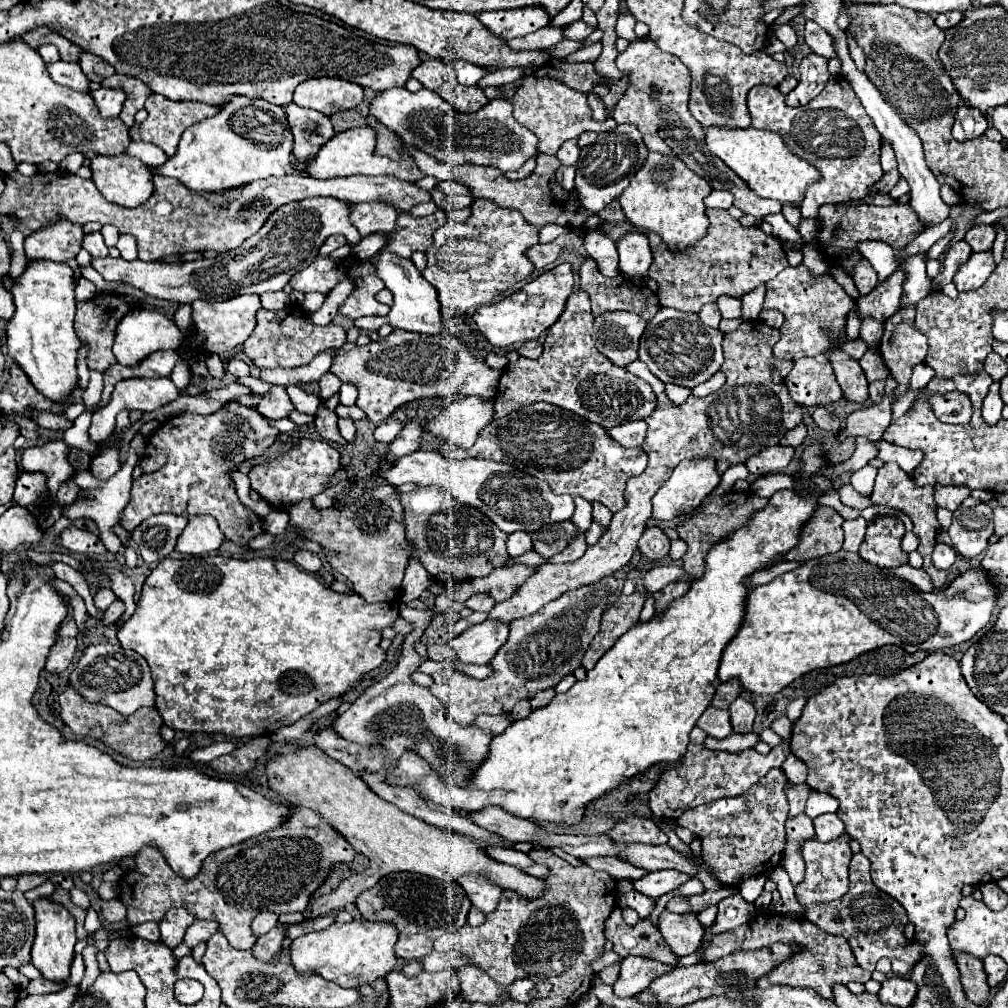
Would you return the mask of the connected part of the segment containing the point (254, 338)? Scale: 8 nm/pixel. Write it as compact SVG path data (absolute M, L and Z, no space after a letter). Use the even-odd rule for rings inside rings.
M289 304L281 312L265 310L261 308L257 312L257 328L251 334L251 338L243 344L245 354L261 368L261 370L273 370L273 368L299 368L307 366L311 358L327 348L337 348L345 344L345 330L335 324L327 326L313 326L307 320L307 312L301 306ZM259 330L265 330L259 334Z

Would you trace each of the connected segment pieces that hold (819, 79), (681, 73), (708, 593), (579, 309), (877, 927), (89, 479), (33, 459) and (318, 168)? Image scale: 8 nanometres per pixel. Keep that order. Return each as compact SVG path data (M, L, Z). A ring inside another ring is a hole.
M807 54L801 64L799 64L799 84L795 86L795 90L791 90L785 96L785 102L789 106L803 106L809 100L813 100L827 84L829 80L829 70L827 70L827 58L817 56L817 54Z
M639 38L635 42L631 42L627 46L627 50L617 56L617 68L625 74L625 78L629 80L629 86L627 86L625 94L619 98L619 102L615 104L615 108L609 112L609 118L613 118L619 124L633 124L633 126L639 128L641 134L655 134L655 136L663 138L673 148L673 152L693 172L697 172L699 176L709 180L711 188L731 190L735 194L735 206L739 210L743 210L745 214L763 218L763 216L767 216L771 212L781 212L781 208L783 208L781 202L757 196L717 156L713 158L713 154L703 148L705 146L703 144L703 126L697 124L697 120L691 116L691 112L687 108L689 86L691 86L689 68L679 58L659 50L649 38ZM655 86L657 86L657 90L661 94L659 94L657 100L649 100L649 92Z
M793 490L775 492L769 498L769 504L759 510L747 526L733 532L725 544L719 542L709 550L705 574L697 578L689 592L675 600L663 616L633 626L613 648L609 648L609 652L605 652L595 668L587 672L585 680L575 682L563 694L555 694L545 708L531 710L527 718L515 720L505 732L497 734L489 744L487 758L473 770L465 786L453 786L439 778L437 772L433 772L433 768L429 768L429 764L425 764L415 752L405 752L393 770L385 774L385 782L413 788L433 806L447 806L463 814L475 814L487 806L499 806L519 818L573 826L581 822L585 808L591 802L599 800L613 788L619 788L623 782L659 762L679 762L685 756L691 728L715 694L721 652L743 622L745 596L749 592L743 586L745 576L771 566L777 554L785 554L797 544L799 528L817 508L817 496L819 492L813 492L811 498L803 498Z
M577 290L569 296L567 308L559 320L547 330L543 354L537 360L521 356L517 362L505 366L495 396L495 418L539 400L571 410L603 428L647 418L657 406L657 398L651 386L645 380L633 376L627 368L621 368L609 358L601 356L601 352L597 352L589 340L591 326L593 314L589 296Z
M853 854L853 858L851 858L851 864L849 864L849 892L841 900L833 900L833 904L807 904L807 906L803 906L803 916L809 922L813 922L815 926L819 926L823 932L843 936L849 942L849 946L853 948L853 954L855 954L857 962L869 972L875 970L875 964L877 964L879 958L889 958L891 966L893 966L893 972L897 976L907 976L909 970L913 968L913 964L917 964L917 960L919 960L919 954L921 954L919 944L917 942L907 942L905 936L903 936L903 928L907 926L905 908L897 900L893 900L889 894L881 892L871 882L869 860L863 854Z
M137 434L137 436L131 440L131 444L129 444L129 458L121 464L121 470L119 470L113 478L109 478L109 480L105 480L105 482L93 478L93 474L91 474L89 470L79 470L73 480L75 480L75 484L77 484L81 490L85 490L85 492L91 496L91 500L81 500L81 502L77 500L77 502L73 502L71 506L65 506L65 508L63 508L63 516L67 516L69 520L79 520L79 518L91 518L91 520L95 520L97 526L99 526L99 538L101 538L101 542L105 544L105 547L111 554L117 554L121 547L123 547L118 536L114 532L111 532L111 526L117 524L117 520L119 520L119 516L121 516L121 512L123 512L121 508L125 508L125 504L129 502L129 490L131 490L131 482L133 482L131 472L133 472L133 468L139 464L139 460L141 460L141 456L143 456L143 452L145 452L145 444L147 444L147 438L143 438L141 434Z
M49 440L43 446L27 448L21 456L21 466L29 472L41 472L47 478L47 488L51 494L45 500L55 500L57 488L75 474L75 468L67 460L69 446L63 440Z
M369 126L345 130L341 134L335 134L327 144L323 144L313 160L303 162L303 168L313 178L335 178L335 176L353 176L353 174L365 174L365 176L393 176L397 180L415 182L423 178L423 172L415 166L411 158L405 160L391 160L387 156L377 156L375 152L375 130Z

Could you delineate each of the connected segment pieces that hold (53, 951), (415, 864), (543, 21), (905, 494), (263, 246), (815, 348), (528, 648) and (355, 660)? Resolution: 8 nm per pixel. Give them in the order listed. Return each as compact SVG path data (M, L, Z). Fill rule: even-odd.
M39 898L33 902L35 908L35 920L37 920L37 934L35 934L35 944L31 948L31 964L41 970L41 974L49 980L63 982L69 978L69 968L73 962L75 954L75 920L69 916L67 908L61 908L61 904L53 904L49 898Z
M301 746L295 752L269 758L265 764L265 774L271 790L297 806L301 804L319 812L345 836L345 840L355 850L369 858L369 870L365 872L365 878L347 878L341 886L343 894L337 894L335 890L329 896L319 896L311 904L311 912L315 916L323 916L331 910L353 904L361 892L373 888L383 876L403 870L419 872L439 880L485 876L495 886L501 886L501 890L513 890L527 900L537 900L537 896L541 896L545 890L545 880L529 876L521 868L493 860L475 840L425 824L423 820L399 810L395 804L385 802L361 780L361 776L355 776L349 768L329 758L317 746Z
M517 8L517 10L499 10L499 12L481 12L477 14L481 24L489 28L497 38L511 40L535 32L549 24L549 16L543 8Z
M887 462L885 466L879 468L879 474L875 478L875 490L871 494L871 502L873 504L885 504L885 506L891 506L891 508L899 508L905 514L909 514L909 518L913 522L913 534L919 540L917 552L923 556L923 568L931 576L933 586L941 588L947 582L947 574L941 572L941 570L935 570L933 564L931 564L931 552L933 552L933 546L935 546L935 532L939 530L937 504L935 504L933 492L935 492L933 486L915 486L913 480L909 480L909 476L895 462Z
M307 198L307 200L287 204L287 206L279 208L277 212L273 212L273 216L265 222L265 226L257 234L253 234L249 240L245 240L245 244L241 244L241 248L235 248L233 252L219 254L215 258L203 258L203 260L181 262L181 264L167 264L167 262L143 262L139 258L127 262L123 258L111 258L109 256L109 258L93 260L91 266L107 281L121 280L125 284L131 284L131 286L143 290L145 294L149 294L153 298L173 300L173 302L181 302L181 304L191 304L193 300L217 302L217 300L225 300L225 298L233 298L233 296L241 296L241 294L277 292L277 290L285 288L285 284L289 282L289 278L295 272L299 272L301 268L307 268L319 256L321 244L331 234L343 234L352 247L361 240L359 232L353 228L353 224L349 224L349 208L351 208L351 202L333 200L333 198Z
M803 264L799 266L787 266L781 274L777 274L767 284L767 294L763 302L763 310L779 310L785 316L785 324L779 328L781 340L773 346L773 356L779 360L799 360L803 356L815 356L825 350L829 350L833 344L845 344L847 342L847 314L851 310L851 296L833 280L833 276L813 276L809 274L809 268ZM837 334L837 340L831 340L831 336Z
M605 576L597 584L587 584L585 588L575 588L573 592L561 594L539 612L509 624L509 640L491 660L493 676L475 680L459 670L443 668L433 674L433 684L429 690L443 702L447 716L461 726L469 726L477 714L511 712L517 700L533 698L539 690L557 686L563 676L571 674L581 664L589 642L599 632L605 604L611 604L617 590L619 580L615 576Z
M203 556L203 558L181 558L181 560L161 560L159 566L147 576L141 598L137 602L135 614L119 628L117 638L123 648L131 648L139 652L149 668L155 682L157 694L157 710L163 716L165 724L183 730L183 732L207 732L207 734L227 734L235 738L251 738L263 736L263 732L271 734L283 726L295 724L303 716L311 714L317 708L317 702L325 702L333 696L341 696L349 692L359 676L377 668L385 660L385 650L379 648L381 630L391 626L399 616L397 606L393 604L367 604L357 594L337 594L331 588L325 588L313 574L299 570L295 564L273 558L253 558L253 560L237 560L223 556Z

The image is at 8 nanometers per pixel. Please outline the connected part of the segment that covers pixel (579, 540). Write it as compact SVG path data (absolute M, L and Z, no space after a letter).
M577 534L571 542L569 542L569 546L561 552L561 554L557 554L557 556L553 556L553 558L549 558L547 562L549 564L559 564L559 562L571 562L571 560L579 560L583 554L585 554L585 550L587 550L587 544L585 544L585 536L583 534Z

